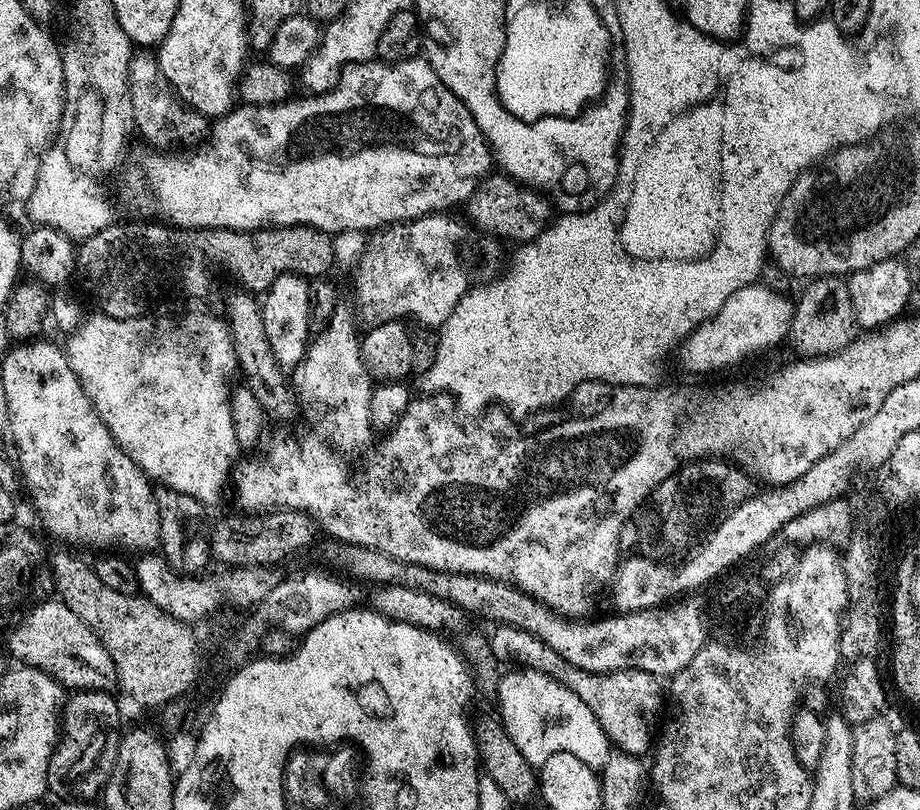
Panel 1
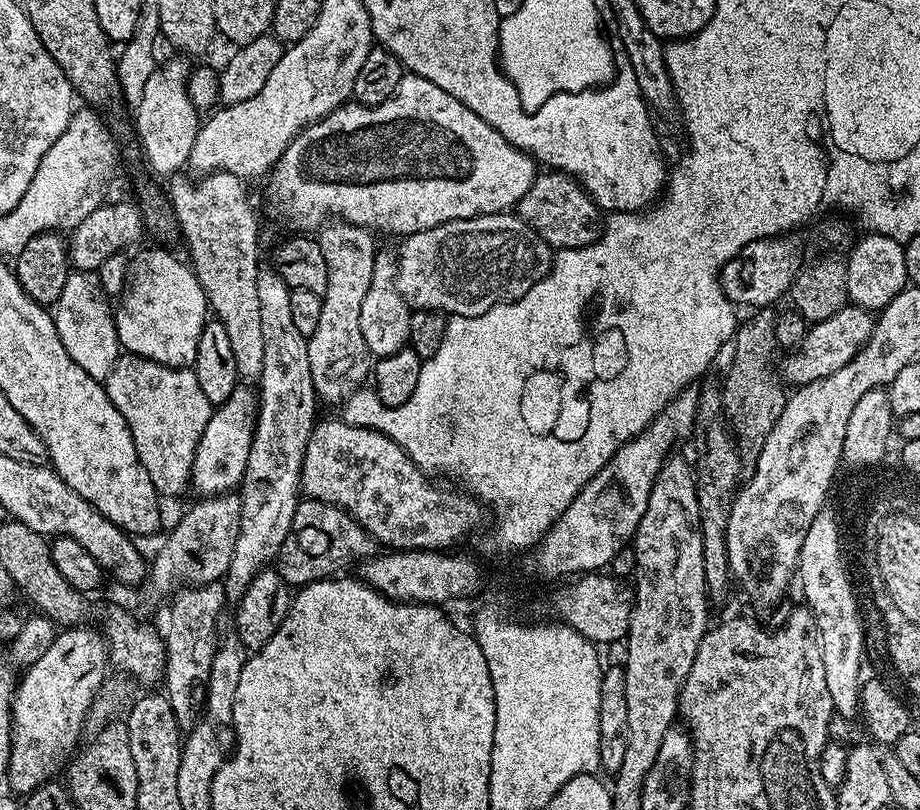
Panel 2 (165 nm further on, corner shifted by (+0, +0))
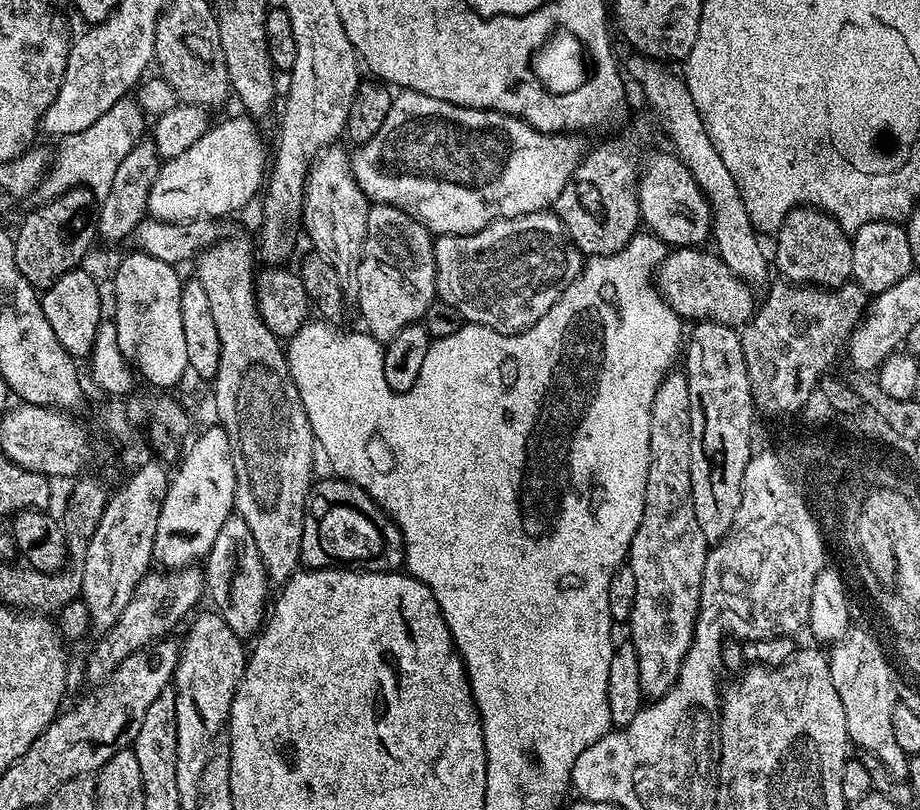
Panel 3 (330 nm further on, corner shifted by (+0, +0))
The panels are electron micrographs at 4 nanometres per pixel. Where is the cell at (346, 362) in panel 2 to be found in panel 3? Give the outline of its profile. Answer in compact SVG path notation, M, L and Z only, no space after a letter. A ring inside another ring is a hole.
M332 146L321 151L313 159L308 169L308 181L304 187L303 231L308 231L308 240L312 243L311 251L326 258L338 274L338 282L344 291L344 299L355 302L358 298L356 267L364 253L366 238L366 218L370 201L364 191L356 184L353 165L348 165L348 156L342 149Z

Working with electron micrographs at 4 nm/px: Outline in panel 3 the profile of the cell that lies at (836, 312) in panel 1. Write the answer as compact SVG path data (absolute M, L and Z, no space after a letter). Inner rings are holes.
M801 206L792 209L788 217L782 222L780 231L775 233L776 260L774 256L774 268L781 272L785 281L793 284L802 284L814 288L826 288L829 290L840 290L852 280L852 267L854 266L854 254L852 253L852 242L849 233L838 226L834 217L819 208Z

